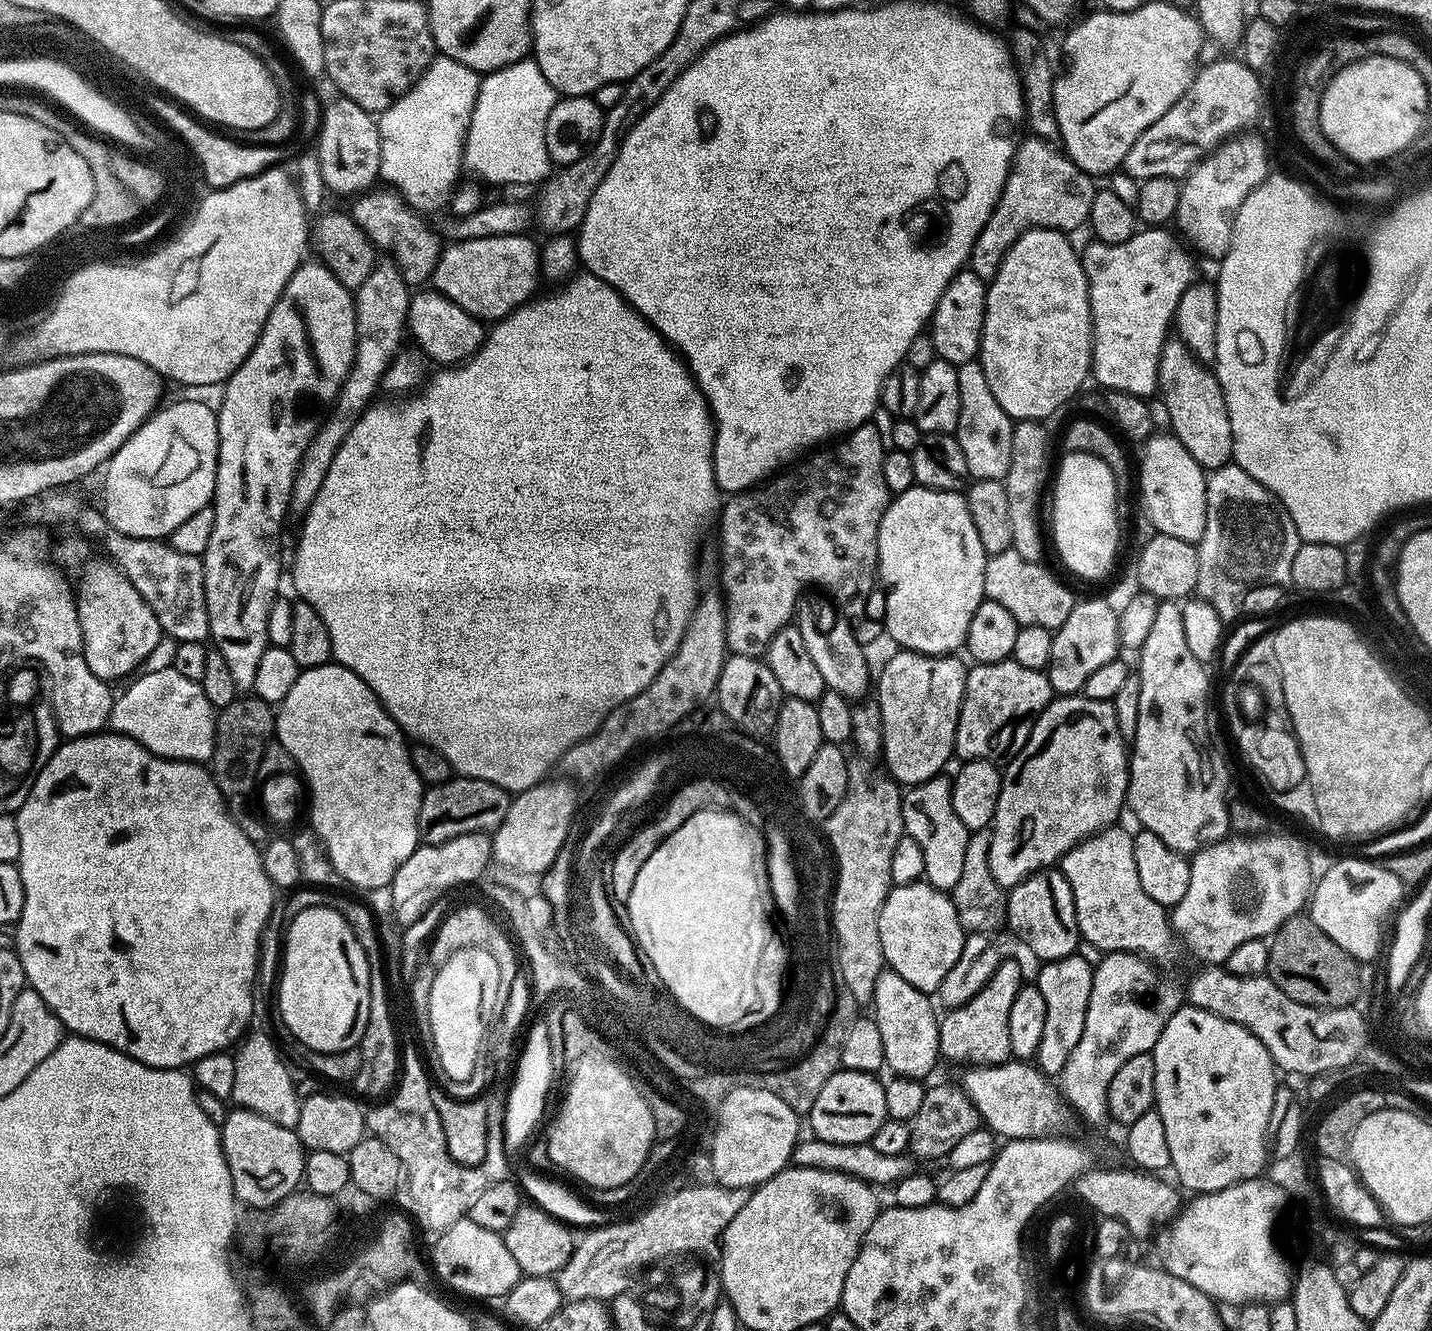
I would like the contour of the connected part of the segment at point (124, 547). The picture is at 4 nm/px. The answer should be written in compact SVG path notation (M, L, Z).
M79 507L74 517L77 533L86 538L96 536L104 540L108 547L107 557L120 569L120 572L134 586L142 598L154 611L154 616L158 618L161 631L171 639L182 641L205 641L210 635L209 614L206 611L205 584L204 584L204 564L200 556L184 554L178 552L167 541L134 538L133 536L122 534L121 531L114 530L108 525L103 513L99 509Z

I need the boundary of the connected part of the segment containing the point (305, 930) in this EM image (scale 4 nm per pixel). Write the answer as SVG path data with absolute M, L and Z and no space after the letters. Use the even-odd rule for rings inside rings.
M313 904L310 908L304 908L302 914L298 914L293 920L287 921L286 931L282 936L282 967L278 972L278 987L280 986L280 1017L279 1023L289 1028L289 1034L293 1041L304 1043L310 1051L340 1052L357 1047L364 1039L366 1022L370 1018L370 966L366 962L366 954L354 934L354 930L346 922L346 918L340 913L339 907L328 904Z

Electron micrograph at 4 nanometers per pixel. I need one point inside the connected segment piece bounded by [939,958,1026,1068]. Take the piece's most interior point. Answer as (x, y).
(977, 1033)

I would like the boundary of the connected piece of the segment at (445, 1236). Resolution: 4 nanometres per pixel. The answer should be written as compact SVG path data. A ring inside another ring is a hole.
M470 1219L454 1222L444 1232L435 1237L436 1245L432 1248L431 1267L456 1292L464 1296L477 1296L480 1300L492 1300L507 1296L510 1290L522 1279L518 1262L506 1250L506 1242L501 1233L486 1230L478 1222Z

